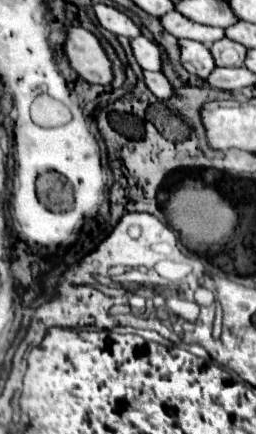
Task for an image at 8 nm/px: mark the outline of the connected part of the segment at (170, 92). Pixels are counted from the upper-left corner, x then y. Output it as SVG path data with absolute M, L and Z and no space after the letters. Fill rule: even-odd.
M144 71L146 77L146 85L148 89L164 103L170 101L170 97L174 97L174 85L166 79L164 73L152 73L152 71Z

